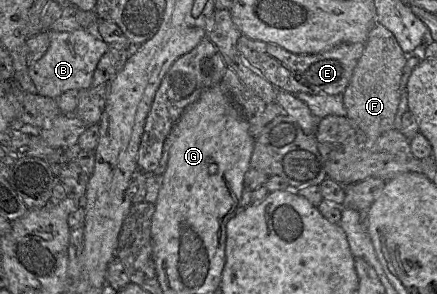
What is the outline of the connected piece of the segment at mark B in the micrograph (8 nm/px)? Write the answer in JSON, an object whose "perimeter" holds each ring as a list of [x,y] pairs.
{"perimeter":[[[84,29],[72,32],[50,31],[49,38],[50,45],[46,53],[28,66],[28,74],[36,87],[36,94],[58,98],[68,91],[89,89],[97,64],[108,51],[109,45],[96,34]]]}

